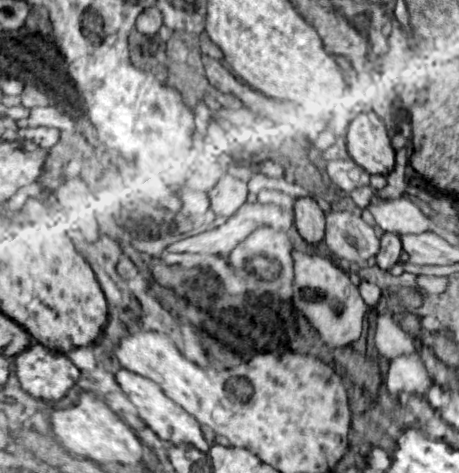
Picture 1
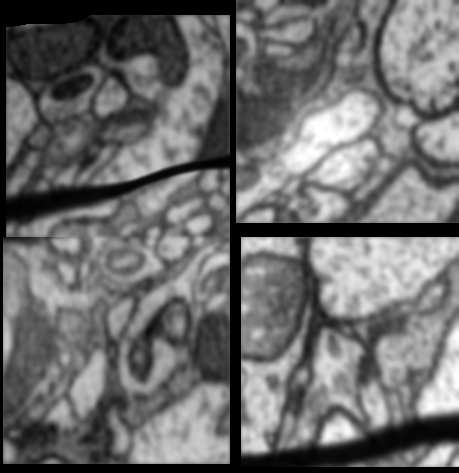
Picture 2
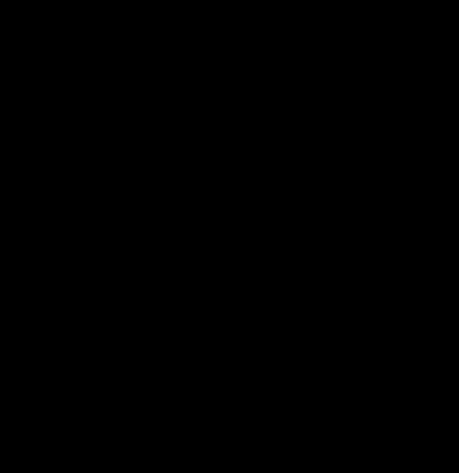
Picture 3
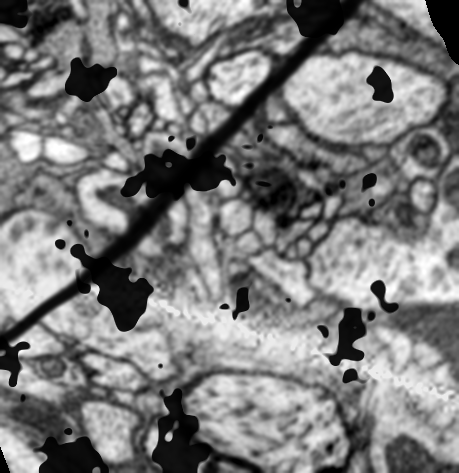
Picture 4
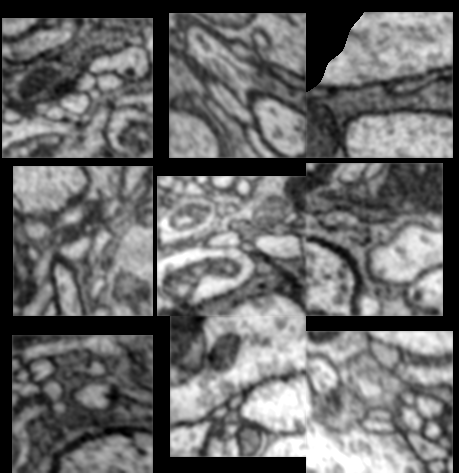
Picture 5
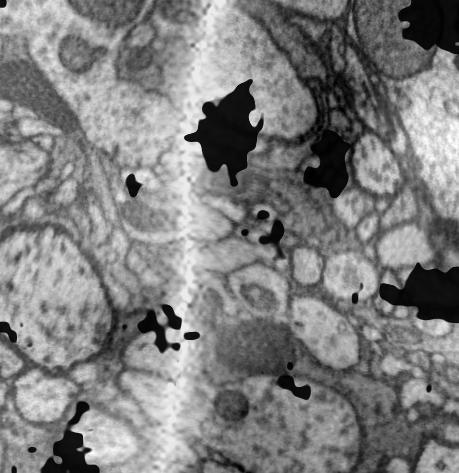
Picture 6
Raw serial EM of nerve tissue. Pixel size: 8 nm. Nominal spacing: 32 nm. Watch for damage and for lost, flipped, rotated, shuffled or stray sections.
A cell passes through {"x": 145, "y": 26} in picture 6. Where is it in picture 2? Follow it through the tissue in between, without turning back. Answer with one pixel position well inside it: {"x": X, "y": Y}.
{"x": 111, "y": 102}

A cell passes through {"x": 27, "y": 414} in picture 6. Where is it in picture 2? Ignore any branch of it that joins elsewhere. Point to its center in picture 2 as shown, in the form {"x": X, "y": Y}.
{"x": 447, "y": 140}

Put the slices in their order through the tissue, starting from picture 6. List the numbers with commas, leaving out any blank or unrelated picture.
6, 1, 4, 5, 2

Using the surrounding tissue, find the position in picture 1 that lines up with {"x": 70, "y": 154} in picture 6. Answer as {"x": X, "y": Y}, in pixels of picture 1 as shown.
{"x": 77, "y": 154}

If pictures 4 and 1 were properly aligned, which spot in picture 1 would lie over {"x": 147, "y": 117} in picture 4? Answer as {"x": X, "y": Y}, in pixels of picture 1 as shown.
{"x": 389, "y": 238}

